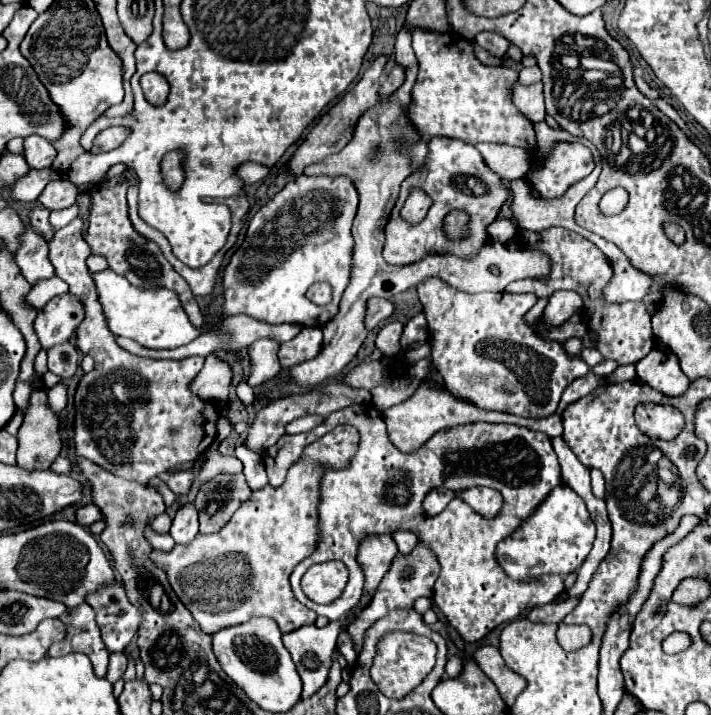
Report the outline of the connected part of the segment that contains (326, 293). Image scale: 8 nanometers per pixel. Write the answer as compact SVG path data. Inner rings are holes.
M324 282L313 284L306 296L315 303L329 303L332 298L332 288Z

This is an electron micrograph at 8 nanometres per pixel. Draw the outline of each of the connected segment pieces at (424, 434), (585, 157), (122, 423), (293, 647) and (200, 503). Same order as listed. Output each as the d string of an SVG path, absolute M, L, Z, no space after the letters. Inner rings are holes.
M427 382L419 386L419 390L405 402L391 406L383 413L384 421L391 442L397 446L399 452L415 452L421 448L433 434L445 430L445 428L455 428L459 424L475 424L475 422L491 422L491 424L517 424L521 426L521 416L513 416L507 412L491 412L491 410L481 410L475 406L469 406L467 402L451 396L447 388L429 388Z
M561 142L561 144L555 144L553 148L553 154L549 156L539 166L539 168L532 169L531 163L530 169L527 174L527 182L531 184L531 188L535 188L539 192L539 196L545 196L545 198L557 198L565 192L565 188L569 188L573 182L589 176L595 168L595 162L593 162L593 154L589 148L585 148L583 144L567 144L567 142Z
M75 218L65 228L57 230L53 234L53 240L49 244L49 258L55 266L55 274L69 284L69 290L79 296L87 308L85 320L77 328L77 346L83 354L89 354L95 360L93 372L85 374L77 386L75 394L75 452L81 458L87 458L101 468L109 470L111 474L137 480L147 484L149 478L165 474L171 466L191 462L197 456L205 454L205 450L215 442L217 436L217 422L221 418L219 408L215 402L205 400L191 392L191 382L203 368L201 356L185 358L185 360L151 360L141 358L135 354L129 354L123 350L115 336L109 332L109 326L105 324L105 316L101 312L101 304L97 300L97 288L93 288L93 278L87 268L87 258L91 256L89 244L83 240L83 222L81 218Z
M363 609L358 610L353 618L345 617L337 621L331 621L327 626L323 628L317 628L317 626L301 626L289 634L283 634L283 644L285 648L291 652L291 658L297 666L297 672L303 680L303 698L309 698L313 692L317 692L325 680L327 680L327 674L329 674L329 666L331 666L331 654L337 646L337 636L339 636L342 629L348 627Z
M219 476L207 484L201 484L195 498L199 510L199 532L213 534L219 532L233 512L251 496L251 488L245 482L245 476Z

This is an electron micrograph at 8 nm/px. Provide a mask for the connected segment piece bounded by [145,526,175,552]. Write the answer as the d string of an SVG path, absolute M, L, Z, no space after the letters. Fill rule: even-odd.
M147 526L145 528L145 538L147 538L147 542L155 548L155 550L173 550L173 546L175 546L175 540L169 536L169 534L155 534L155 532L151 532L151 528Z

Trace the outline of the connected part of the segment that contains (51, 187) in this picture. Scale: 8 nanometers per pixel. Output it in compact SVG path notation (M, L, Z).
M59 178L45 186L45 190L39 196L39 202L49 210L63 210L73 206L75 198L77 198L77 186L71 184L67 178Z

